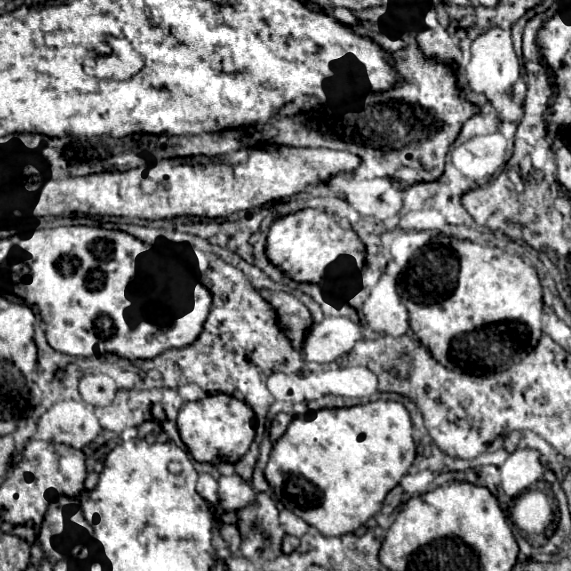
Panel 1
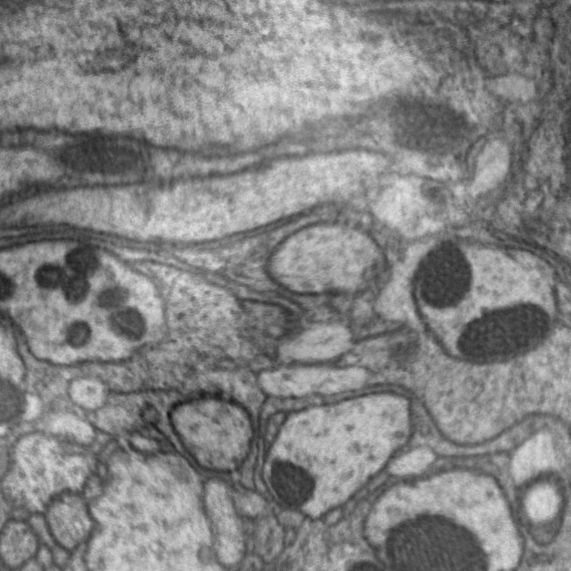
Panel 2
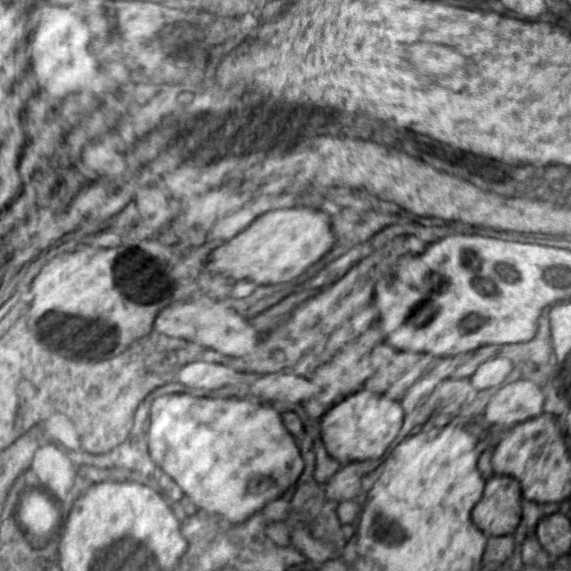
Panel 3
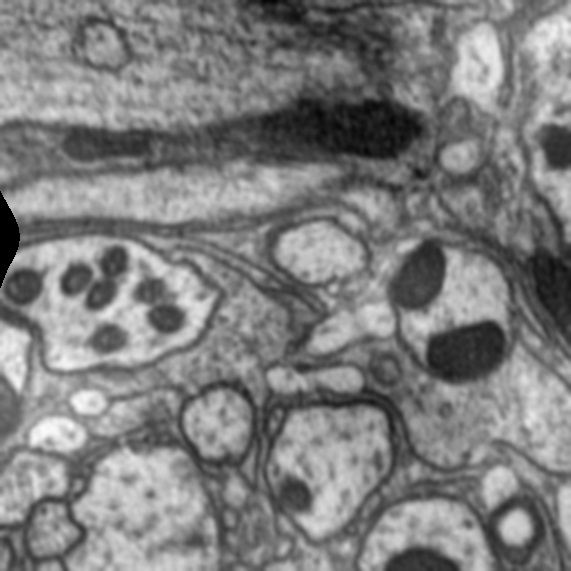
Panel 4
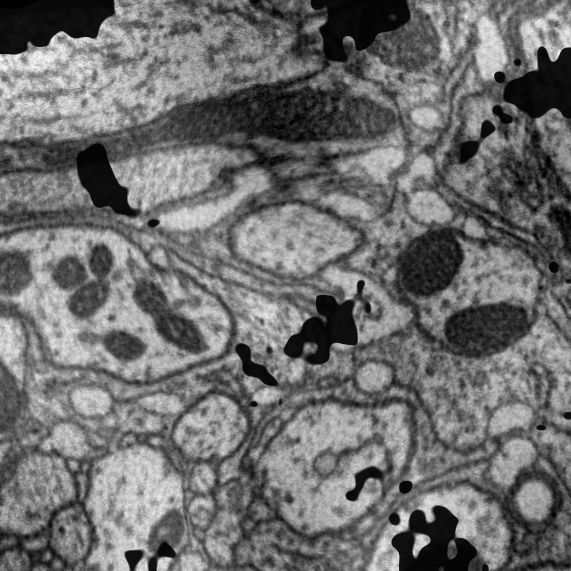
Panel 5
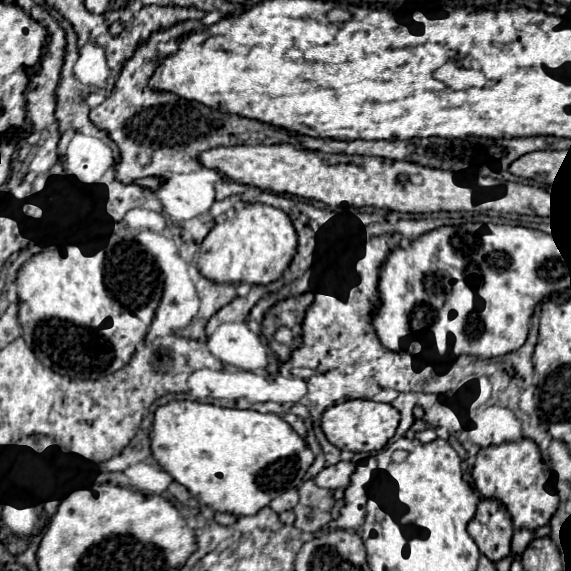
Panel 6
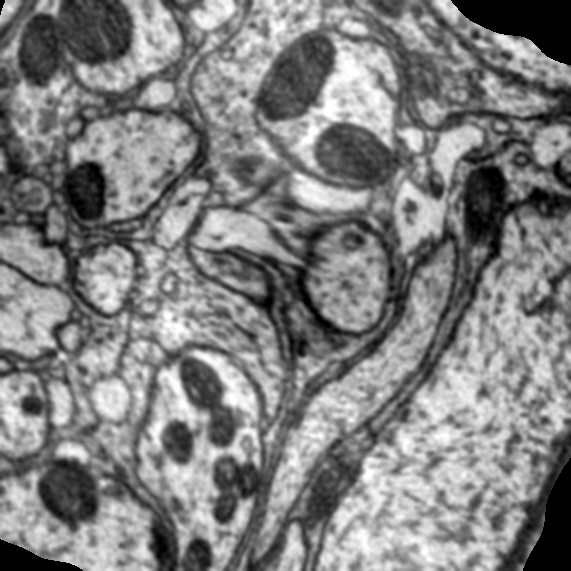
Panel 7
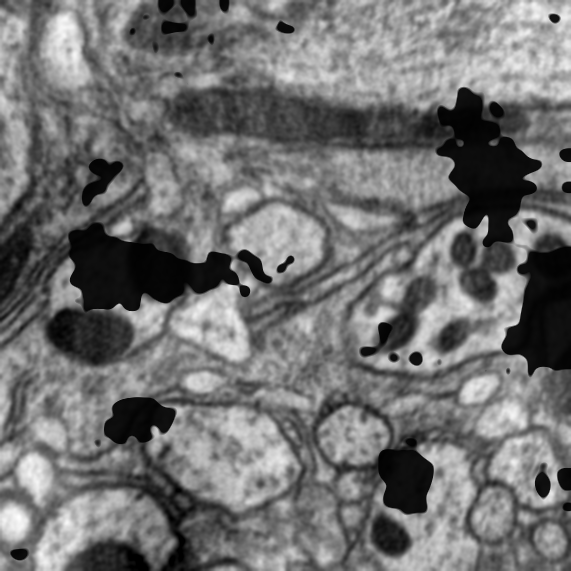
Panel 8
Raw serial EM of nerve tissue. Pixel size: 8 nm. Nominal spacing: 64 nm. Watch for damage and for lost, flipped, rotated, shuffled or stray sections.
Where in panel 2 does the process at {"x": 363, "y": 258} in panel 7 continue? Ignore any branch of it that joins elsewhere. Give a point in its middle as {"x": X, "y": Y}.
{"x": 318, "y": 261}

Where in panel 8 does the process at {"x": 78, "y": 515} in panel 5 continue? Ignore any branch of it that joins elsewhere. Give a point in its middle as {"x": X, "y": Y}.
{"x": 491, "y": 516}

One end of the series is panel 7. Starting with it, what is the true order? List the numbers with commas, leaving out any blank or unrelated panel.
7, 2, 6, 1, 4, 3, 8, 5

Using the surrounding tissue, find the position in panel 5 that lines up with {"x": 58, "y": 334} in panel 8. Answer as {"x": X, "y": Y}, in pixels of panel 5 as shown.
{"x": 519, "y": 331}

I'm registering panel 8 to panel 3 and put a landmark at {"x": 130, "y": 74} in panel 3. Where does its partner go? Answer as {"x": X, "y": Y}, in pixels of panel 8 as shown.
{"x": 119, "y": 68}

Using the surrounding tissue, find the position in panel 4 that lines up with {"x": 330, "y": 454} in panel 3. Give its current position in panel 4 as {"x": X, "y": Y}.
{"x": 244, "y": 452}

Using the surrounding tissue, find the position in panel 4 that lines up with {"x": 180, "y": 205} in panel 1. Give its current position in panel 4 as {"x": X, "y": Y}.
{"x": 185, "y": 214}

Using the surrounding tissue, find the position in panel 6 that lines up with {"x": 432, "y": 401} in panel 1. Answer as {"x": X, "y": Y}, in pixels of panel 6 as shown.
{"x": 131, "y": 402}

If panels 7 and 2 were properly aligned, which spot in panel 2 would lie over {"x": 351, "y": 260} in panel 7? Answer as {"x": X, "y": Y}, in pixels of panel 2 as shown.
{"x": 352, "y": 269}

